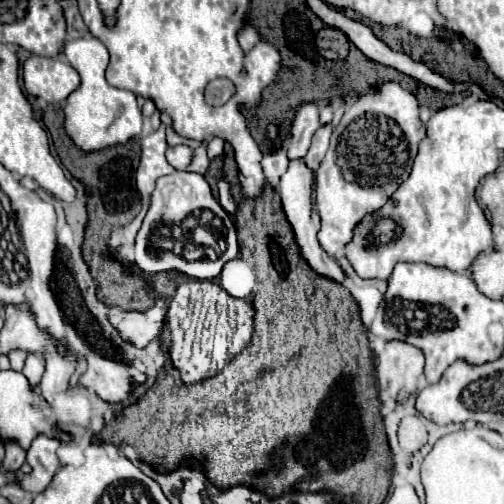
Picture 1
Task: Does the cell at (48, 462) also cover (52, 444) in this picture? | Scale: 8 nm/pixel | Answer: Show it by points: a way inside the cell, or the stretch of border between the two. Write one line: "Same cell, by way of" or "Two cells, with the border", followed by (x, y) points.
Same cell, by way of (39, 449)

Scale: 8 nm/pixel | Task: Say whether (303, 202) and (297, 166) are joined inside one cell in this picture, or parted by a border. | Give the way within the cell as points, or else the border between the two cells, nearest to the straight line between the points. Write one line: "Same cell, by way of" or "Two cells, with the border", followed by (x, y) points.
Same cell, by way of (296, 184)

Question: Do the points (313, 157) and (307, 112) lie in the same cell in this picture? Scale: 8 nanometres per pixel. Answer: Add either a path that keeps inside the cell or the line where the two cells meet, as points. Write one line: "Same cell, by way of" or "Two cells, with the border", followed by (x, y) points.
Two cells, with the border (304, 158), (310, 148), (312, 137), (321, 124)

